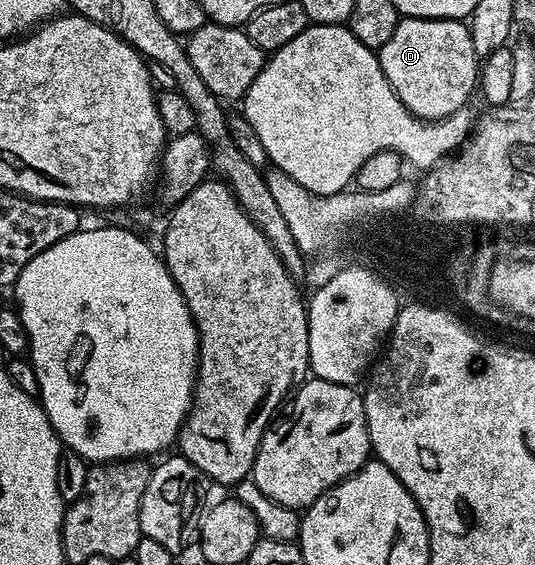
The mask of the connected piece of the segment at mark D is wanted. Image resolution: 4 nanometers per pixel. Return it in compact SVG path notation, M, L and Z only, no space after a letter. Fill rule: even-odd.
M401 17L394 36L378 52L382 72L394 88L398 100L414 116L425 122L437 122L440 118L465 109L469 105L468 97L474 94L478 86L478 57L474 52L469 27L455 18L405 18Z

